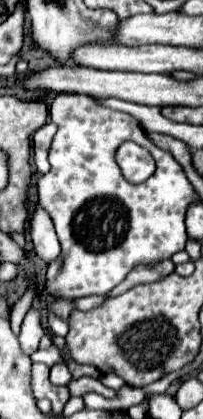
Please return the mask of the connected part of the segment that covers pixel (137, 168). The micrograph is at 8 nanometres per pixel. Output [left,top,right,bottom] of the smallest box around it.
[117,143,155,183]

